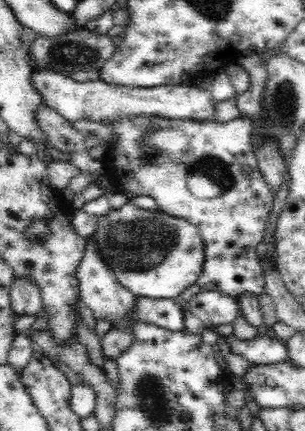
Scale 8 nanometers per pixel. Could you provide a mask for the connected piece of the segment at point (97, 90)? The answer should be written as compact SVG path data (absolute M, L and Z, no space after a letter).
M34 72L31 82L35 90L44 98L43 103L55 109L64 119L90 121L92 123L118 123L120 119L138 119L138 117L156 115L162 119L192 120L203 122L211 118L214 101L210 91L202 91L194 84L158 87L114 86L98 81L74 81L70 76L53 72Z

